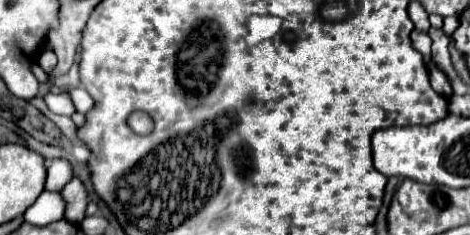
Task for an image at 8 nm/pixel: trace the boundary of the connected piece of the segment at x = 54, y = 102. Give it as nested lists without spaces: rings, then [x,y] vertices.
[[[49,91],[49,93],[45,95],[45,103],[47,103],[47,107],[49,107],[53,113],[57,113],[57,115],[67,115],[67,117],[71,117],[71,115],[75,113],[75,105],[73,105],[69,93],[51,93],[51,91]]]

